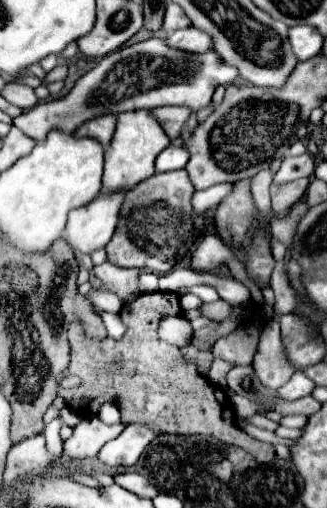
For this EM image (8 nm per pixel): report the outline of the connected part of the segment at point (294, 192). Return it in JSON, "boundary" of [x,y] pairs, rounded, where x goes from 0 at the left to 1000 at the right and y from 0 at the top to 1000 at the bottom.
{"boundary":[[[914,350],[865,366],[829,366],[829,398],[835,398],[835,417],[872,421],[908,394],[927,390],[933,374],[945,366],[945,350]]]}

